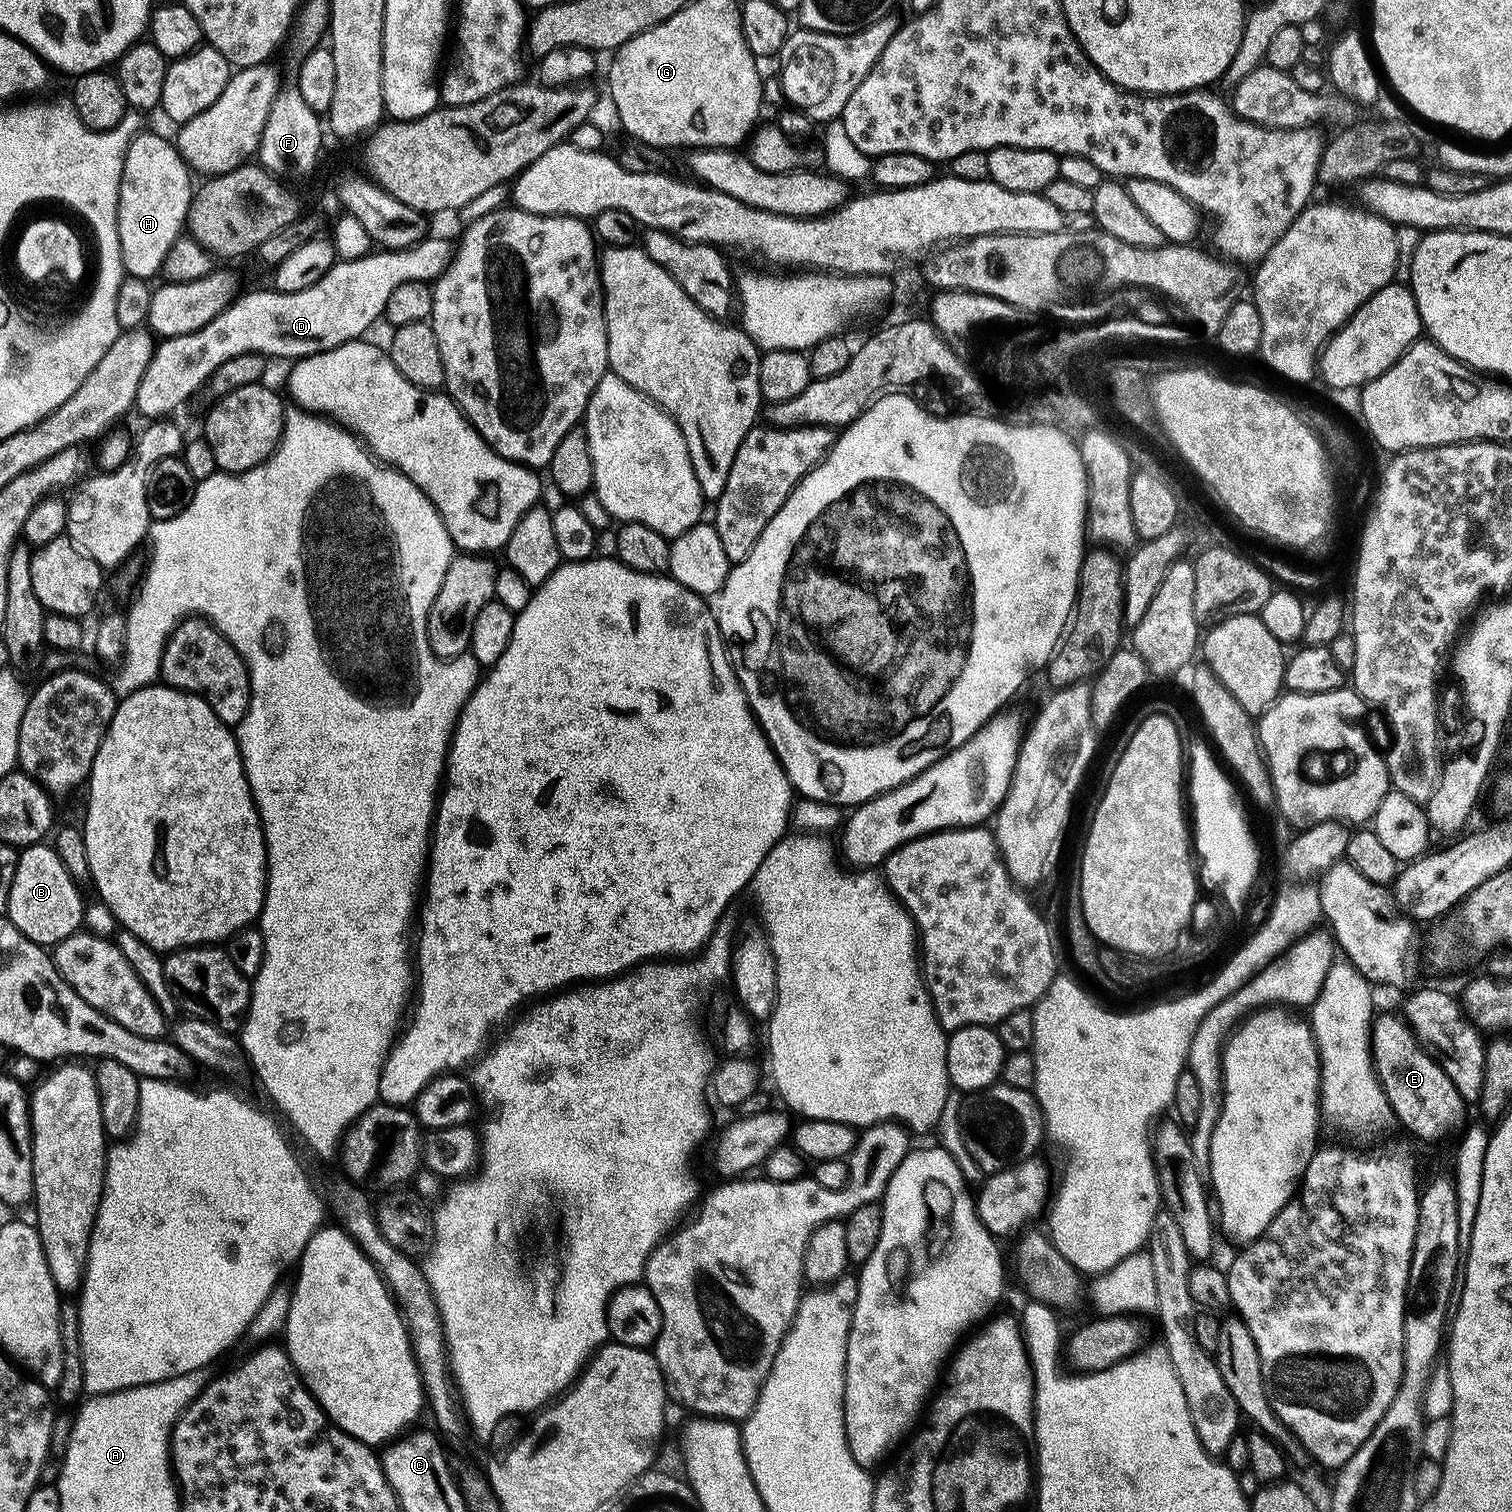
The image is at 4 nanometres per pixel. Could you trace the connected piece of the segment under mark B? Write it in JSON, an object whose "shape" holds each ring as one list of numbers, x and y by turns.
{"shape":[[36,844,21,851,6,914,15,928,32,942,43,948,54,948,81,931,84,900,80,892,81,887,63,866,55,847]]}

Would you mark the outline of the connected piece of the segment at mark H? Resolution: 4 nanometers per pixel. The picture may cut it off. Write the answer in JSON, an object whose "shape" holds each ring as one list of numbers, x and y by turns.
{"shape":[[147,132,133,140,124,159,124,181,120,187,120,245,127,275,152,282,155,276,159,277,163,273,166,254,170,254,174,242,185,235,188,212,194,197,194,176,175,143,168,141,167,144,162,137]]}

